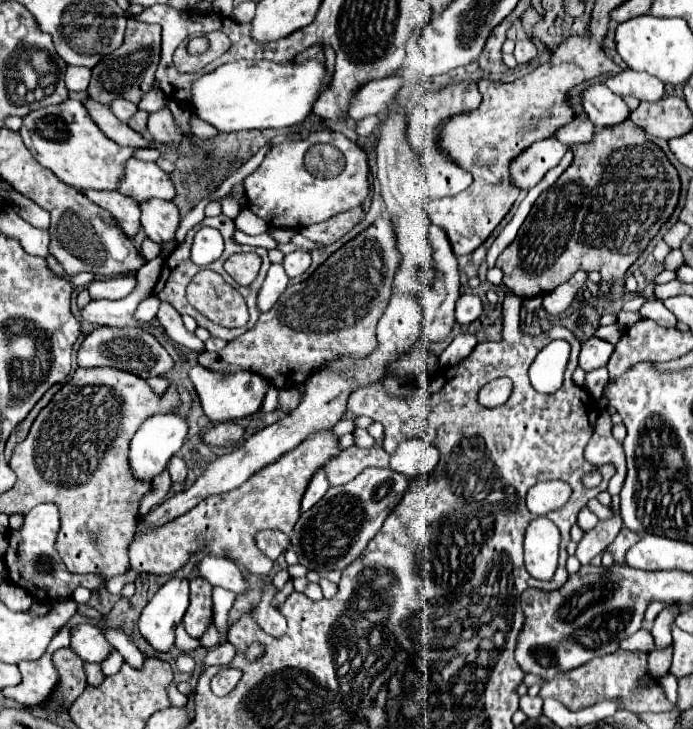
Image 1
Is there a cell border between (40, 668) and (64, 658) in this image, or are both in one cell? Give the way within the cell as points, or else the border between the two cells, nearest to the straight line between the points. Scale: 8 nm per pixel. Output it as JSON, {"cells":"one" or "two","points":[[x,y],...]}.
{"cells":"two","points":[[39,709],[40,706],[47,705],[48,698],[57,686],[58,673],[52,662],[53,653],[60,648],[70,648]]}

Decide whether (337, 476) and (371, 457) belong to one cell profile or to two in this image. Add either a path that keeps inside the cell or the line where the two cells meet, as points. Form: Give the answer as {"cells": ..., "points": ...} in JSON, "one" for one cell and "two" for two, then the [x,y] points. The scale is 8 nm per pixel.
{"cells":"one","points":[[341,478]]}

